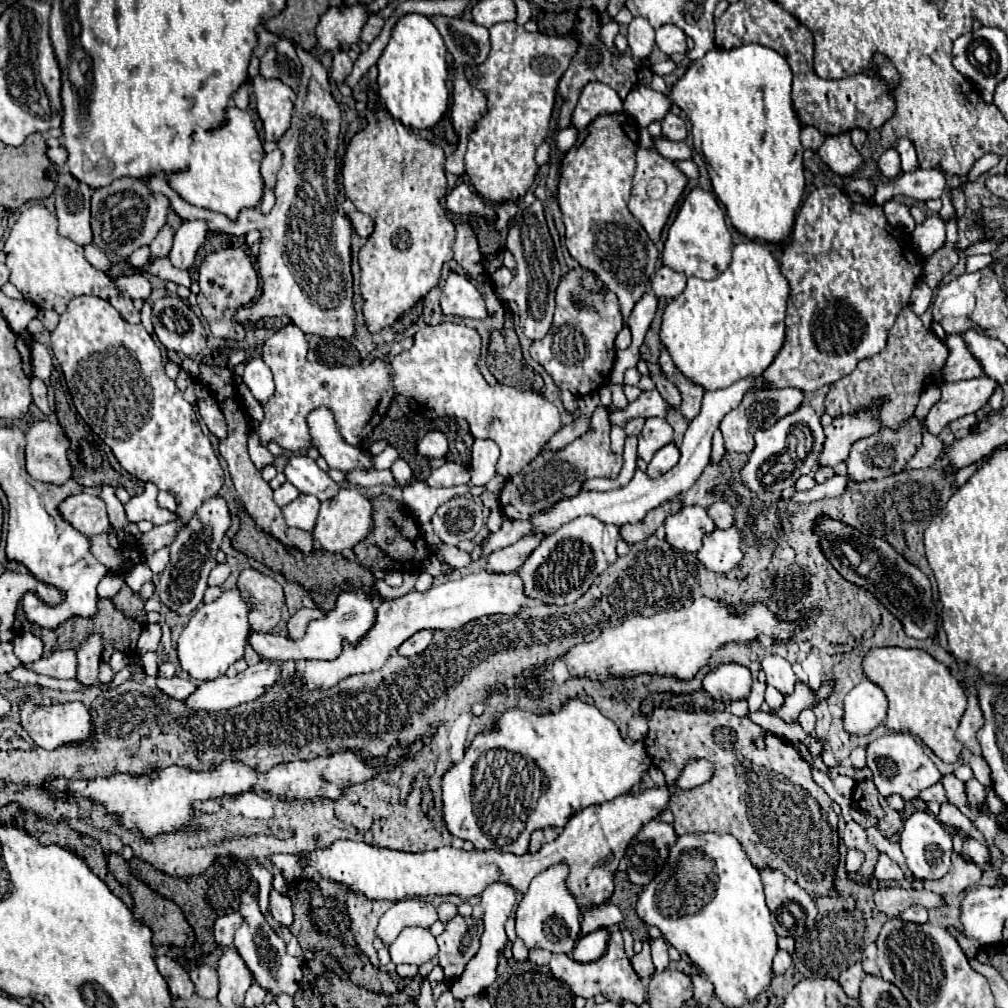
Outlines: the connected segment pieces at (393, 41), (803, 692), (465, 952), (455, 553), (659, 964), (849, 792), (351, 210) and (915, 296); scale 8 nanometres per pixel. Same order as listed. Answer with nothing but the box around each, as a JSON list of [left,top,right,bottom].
[[378,14,450,128],[774,682,832,722],[436,916,484,982],[434,544,472,568],[650,938,668,972],[833,775,856,798],[342,200,374,238],[910,280,934,316]]

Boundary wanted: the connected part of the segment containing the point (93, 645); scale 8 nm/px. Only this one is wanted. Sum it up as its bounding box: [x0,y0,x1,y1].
[78,634,102,686]

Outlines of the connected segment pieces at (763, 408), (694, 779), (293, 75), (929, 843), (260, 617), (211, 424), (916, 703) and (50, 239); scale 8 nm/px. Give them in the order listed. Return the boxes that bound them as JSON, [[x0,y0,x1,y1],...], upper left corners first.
[[720,388,804,454],[678,760,712,788],[260,38,302,90],[898,812,952,880],[236,568,284,632],[198,398,226,440],[862,648,966,762],[4,204,140,324]]

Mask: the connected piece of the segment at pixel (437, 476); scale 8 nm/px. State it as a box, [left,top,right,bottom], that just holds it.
[426,462,468,488]

